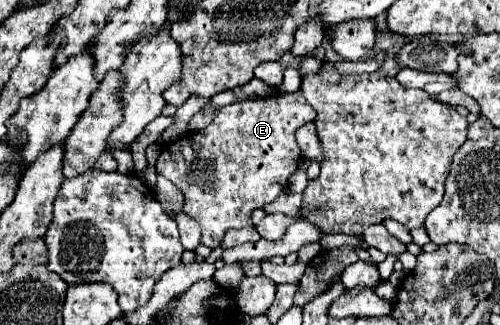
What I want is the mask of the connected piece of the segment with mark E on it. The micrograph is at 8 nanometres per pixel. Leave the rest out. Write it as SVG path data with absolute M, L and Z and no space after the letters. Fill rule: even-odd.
M300 90L294 94L240 100L224 106L204 130L190 132L162 148L156 172L184 194L184 212L202 228L200 244L216 248L226 230L252 226L252 210L278 198L302 158L294 134L314 118L316 112L300 96Z

